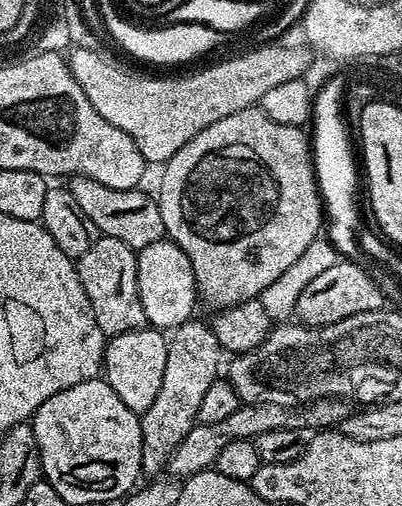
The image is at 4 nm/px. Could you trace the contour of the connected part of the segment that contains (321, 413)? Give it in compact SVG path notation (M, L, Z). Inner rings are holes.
M317 399L315 403L309 403L295 415L291 406L283 403L249 403L241 405L230 417L223 421L214 421L213 423L197 422L195 427L182 437L178 449L170 457L166 471L172 474L172 477L187 477L197 475L200 471L209 470L217 461L218 453L222 453L222 448L230 445L230 441L235 439L255 440L257 435L266 433L270 429L282 429L283 427L295 428L296 419L300 423L305 423L311 429L328 429L333 425L338 425L344 418L350 414L350 407L343 399Z

